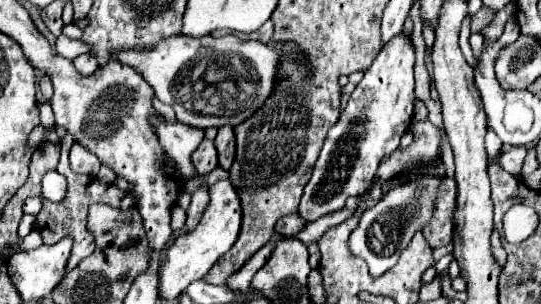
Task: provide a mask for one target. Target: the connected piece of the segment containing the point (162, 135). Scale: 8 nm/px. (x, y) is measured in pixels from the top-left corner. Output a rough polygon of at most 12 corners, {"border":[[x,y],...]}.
{"border":[[161,114],[151,122],[161,146],[185,178],[195,176],[189,156],[203,130],[171,124]]}

